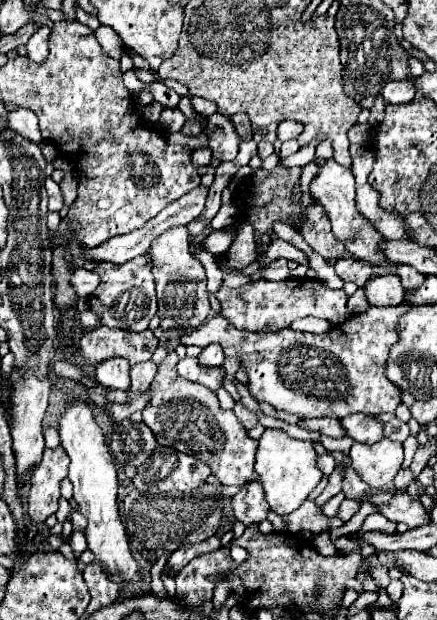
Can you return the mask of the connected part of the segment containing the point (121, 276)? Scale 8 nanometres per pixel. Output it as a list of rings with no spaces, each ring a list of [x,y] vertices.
[[[147,254],[137,256],[125,264],[97,264],[95,272],[101,274],[101,284],[89,296],[89,306],[101,318],[101,324],[109,328],[121,328],[131,332],[143,332],[149,326],[149,320],[157,314],[157,296],[155,296],[155,280],[153,280],[153,262]]]

